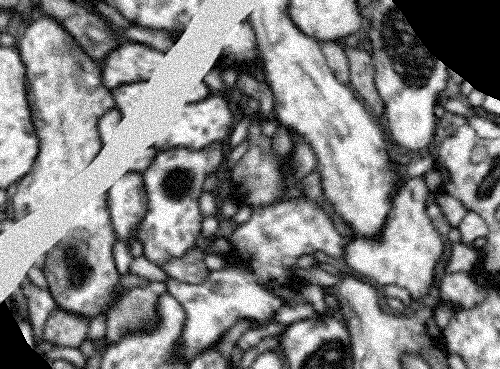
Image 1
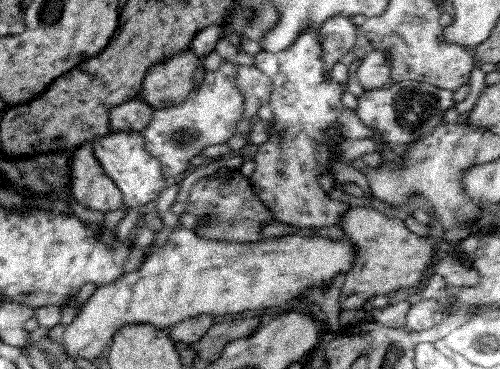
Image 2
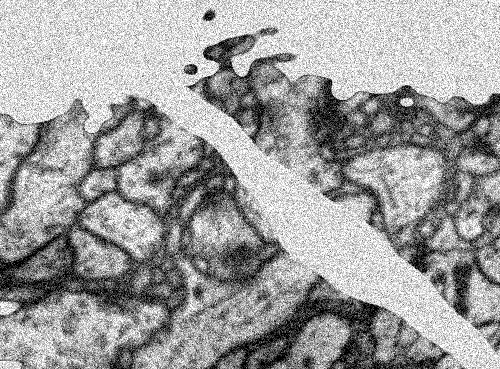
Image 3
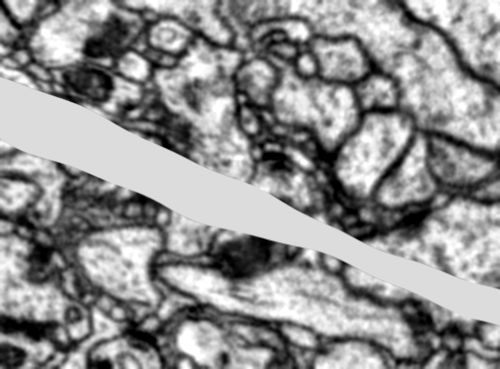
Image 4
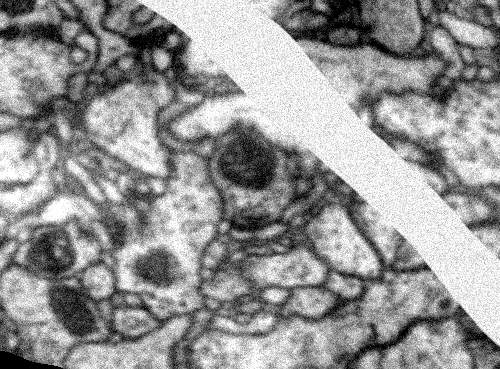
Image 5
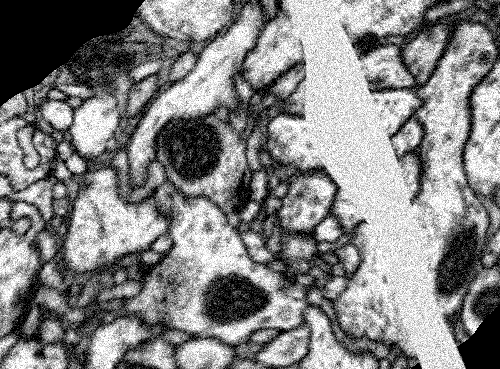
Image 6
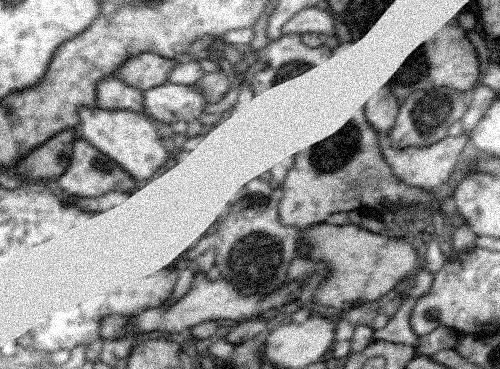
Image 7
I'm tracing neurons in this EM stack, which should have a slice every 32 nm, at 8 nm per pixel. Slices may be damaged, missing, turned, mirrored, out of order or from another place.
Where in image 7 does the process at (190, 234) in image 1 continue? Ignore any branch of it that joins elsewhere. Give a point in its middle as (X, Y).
(173, 103)

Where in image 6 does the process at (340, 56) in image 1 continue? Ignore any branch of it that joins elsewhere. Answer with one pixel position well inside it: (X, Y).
(184, 63)

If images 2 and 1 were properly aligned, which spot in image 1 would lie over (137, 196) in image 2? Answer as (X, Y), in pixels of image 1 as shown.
(218, 110)

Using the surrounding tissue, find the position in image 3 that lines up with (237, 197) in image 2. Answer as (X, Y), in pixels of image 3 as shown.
(229, 222)

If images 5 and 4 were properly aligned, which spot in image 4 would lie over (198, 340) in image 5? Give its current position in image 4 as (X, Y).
(236, 16)

